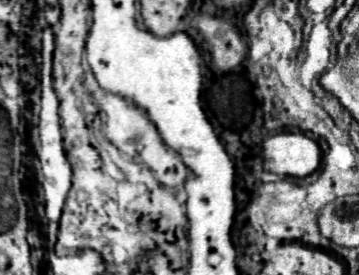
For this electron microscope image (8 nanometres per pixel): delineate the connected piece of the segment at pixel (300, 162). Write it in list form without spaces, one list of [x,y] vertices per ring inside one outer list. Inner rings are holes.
[[[280,132],[264,140],[262,158],[274,174],[304,178],[318,168],[320,148],[304,134]]]

